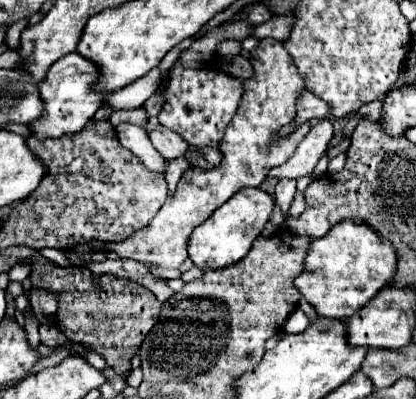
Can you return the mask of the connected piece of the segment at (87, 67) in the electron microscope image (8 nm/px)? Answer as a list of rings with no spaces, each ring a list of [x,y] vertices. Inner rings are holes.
[[[68,53],[66,57],[60,57],[46,73],[46,77],[40,81],[40,97],[44,101],[44,117],[30,123],[32,133],[42,137],[60,137],[66,133],[82,131],[82,127],[94,117],[94,113],[104,105],[108,95],[112,91],[98,91],[96,83],[100,79],[100,69],[80,53]]]

